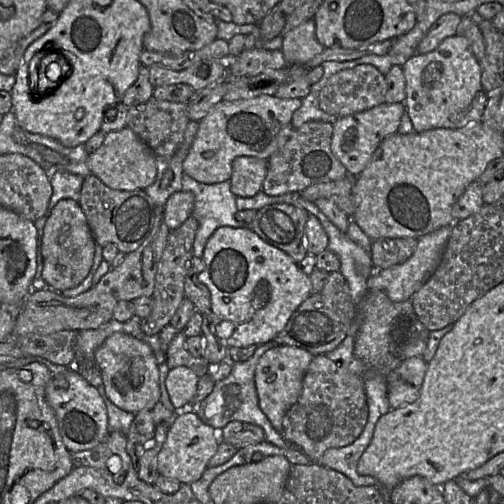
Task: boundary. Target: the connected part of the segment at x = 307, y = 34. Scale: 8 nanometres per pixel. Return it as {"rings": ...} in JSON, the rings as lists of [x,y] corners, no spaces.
{"rings":[[[314,19],[303,22],[283,36],[281,52],[288,65],[306,65],[324,50],[316,38]]]}

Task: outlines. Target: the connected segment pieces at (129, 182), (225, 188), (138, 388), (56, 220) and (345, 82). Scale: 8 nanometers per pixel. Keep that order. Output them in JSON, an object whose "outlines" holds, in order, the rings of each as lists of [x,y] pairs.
{"outlines":[[[[129,128],[106,134],[103,144],[86,159],[90,173],[115,190],[144,190],[157,175],[157,158],[151,149]]],[[[184,173],[182,190],[194,194],[192,216],[198,221],[193,245],[194,256],[199,258],[203,256],[205,246],[217,228],[223,226],[243,227],[243,224],[235,219],[235,213],[238,211],[237,197],[231,191],[230,180],[205,184]]],[[[116,332],[109,336],[95,352],[108,398],[119,408],[132,413],[152,410],[160,399],[159,367],[149,344],[129,334]]],[[[68,198],[59,200],[46,220],[43,230],[41,252],[44,281],[58,291],[77,287],[89,274],[95,251],[96,242],[79,203]]],[[[361,64],[333,74],[319,93],[319,108],[336,118],[349,116],[385,102],[385,75],[370,65]]]]}

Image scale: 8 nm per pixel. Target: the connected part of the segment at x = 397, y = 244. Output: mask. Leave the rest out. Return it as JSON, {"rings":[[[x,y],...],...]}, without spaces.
{"rings":[[[411,237],[379,238],[372,241],[371,258],[376,269],[387,269],[409,259],[418,239]]]}

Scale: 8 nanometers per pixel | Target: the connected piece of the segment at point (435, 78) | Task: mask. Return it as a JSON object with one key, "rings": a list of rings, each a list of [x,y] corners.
{"rings":[[[458,33],[444,39],[439,46],[425,54],[414,54],[402,66],[405,77],[405,108],[411,119],[414,132],[435,128],[459,129],[479,122],[487,103],[487,93],[481,84],[481,67],[474,56],[469,41]]]}

